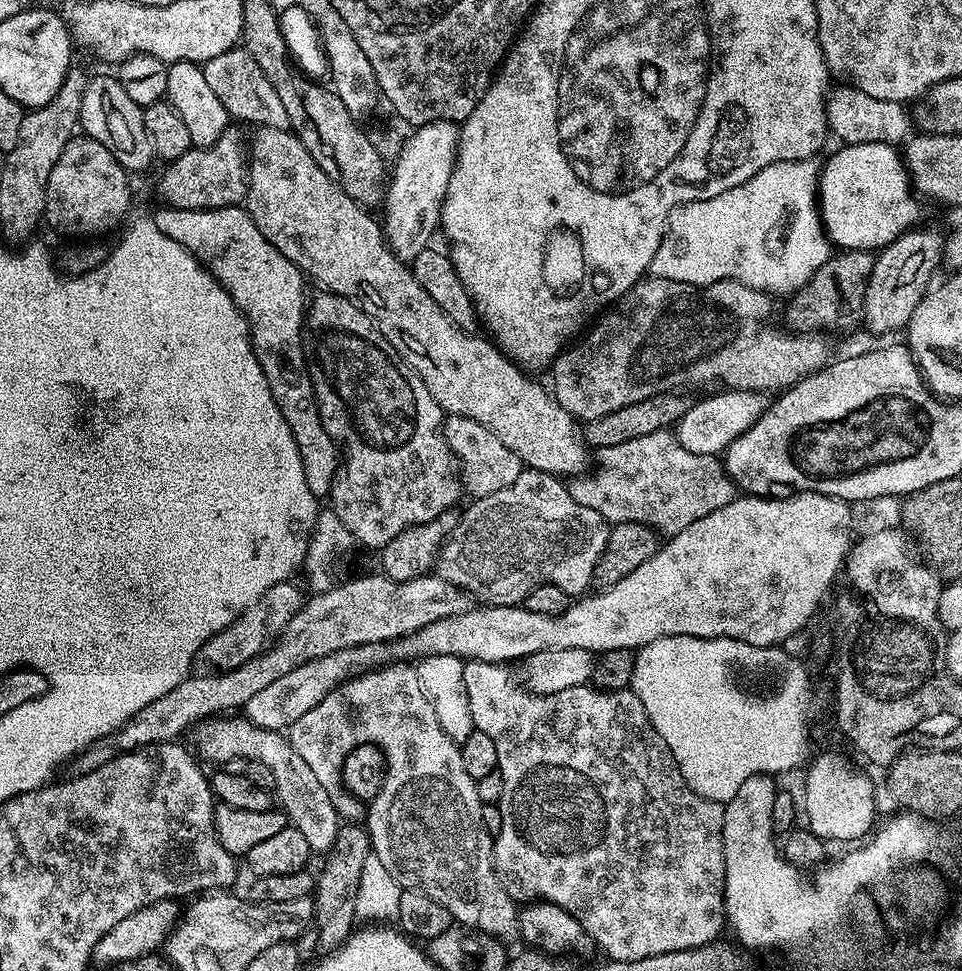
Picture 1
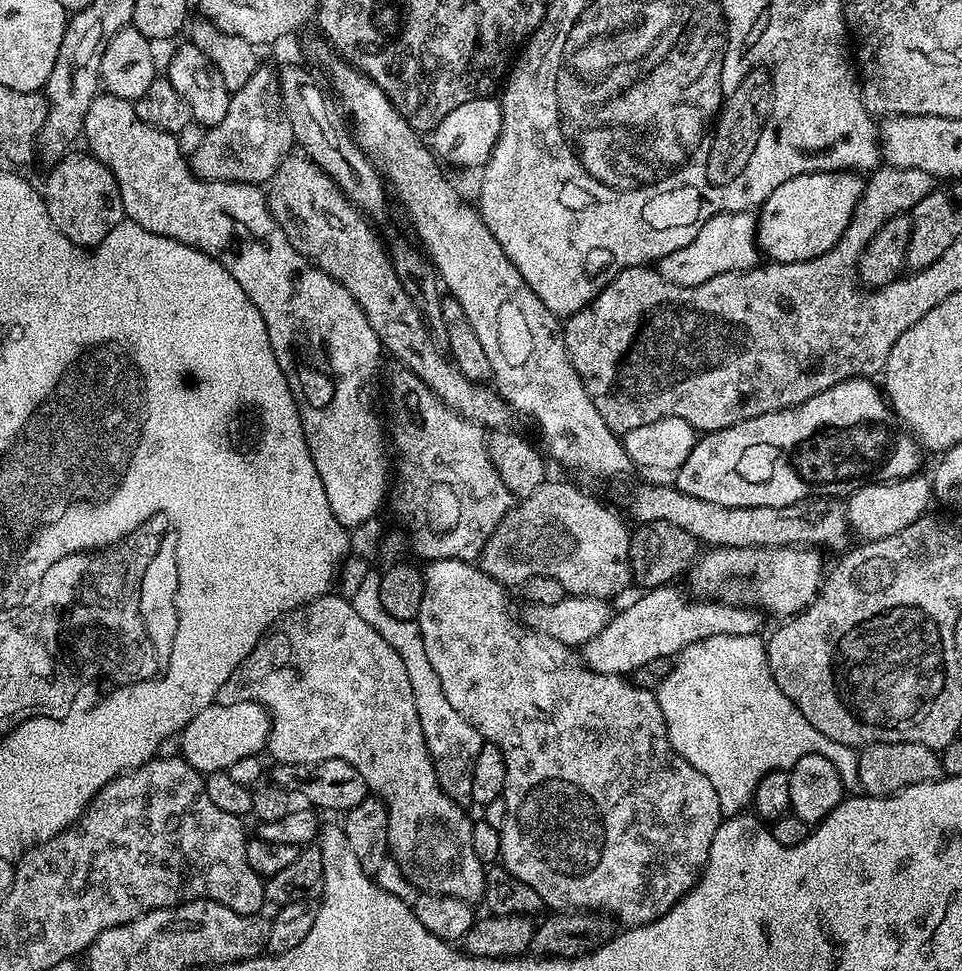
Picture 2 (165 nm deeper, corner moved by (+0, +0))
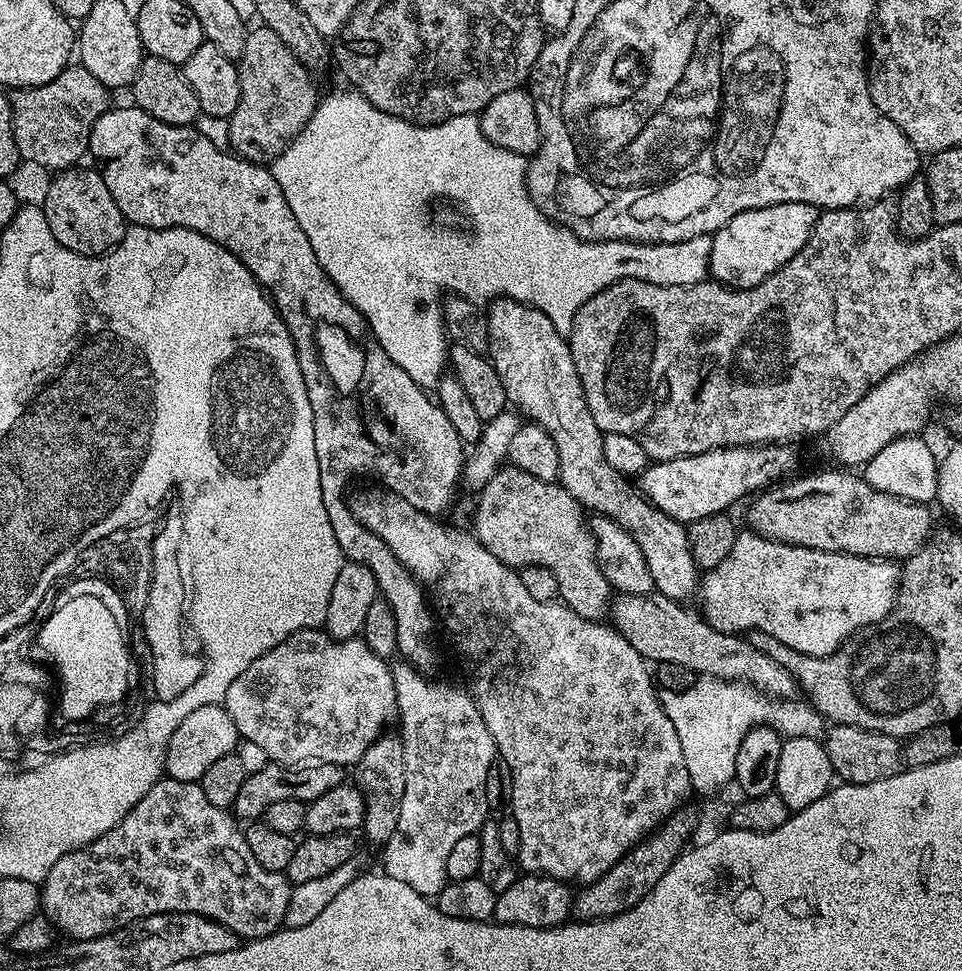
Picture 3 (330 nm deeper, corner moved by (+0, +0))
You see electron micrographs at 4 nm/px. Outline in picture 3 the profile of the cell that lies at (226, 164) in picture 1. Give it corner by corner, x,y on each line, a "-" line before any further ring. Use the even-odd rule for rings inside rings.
263,26
253,27
246,38
246,46
238,61
240,69
240,97
238,98
238,110
227,121
228,140
231,151
239,156
241,160
251,160
253,164
271,165
272,162
287,150
287,146
296,135
311,120
318,105
316,98
316,84
313,73
308,71
307,66
298,62
294,54
274,34
274,30

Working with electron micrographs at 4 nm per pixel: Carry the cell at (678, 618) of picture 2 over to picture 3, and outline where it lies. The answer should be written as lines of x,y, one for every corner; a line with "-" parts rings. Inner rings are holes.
744,530
737,535
734,542
734,550
721,562
717,568
707,569
703,573
698,585
698,601
700,600
699,611
702,613
708,625
719,632
730,632
733,634
748,634
753,630
765,632
778,642
786,642
790,650
798,650
807,656
832,656
848,640
853,639
857,634
879,625
889,614
892,613
892,605
896,602
896,593
900,586
900,568
890,560
871,560
865,556
851,556
841,552
819,552
793,544
783,544
777,540
767,540
751,530

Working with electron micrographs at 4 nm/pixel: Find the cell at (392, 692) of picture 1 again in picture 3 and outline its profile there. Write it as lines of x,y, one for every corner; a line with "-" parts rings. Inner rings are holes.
307,628
301,632
295,632
290,638
286,638
286,642
274,646
268,652
262,653
257,660
250,662
250,666
246,666
246,670
242,670
242,674
238,674
234,682
230,682
230,690
226,690
226,698
222,706
228,711
230,718
234,718
234,726
240,732
241,737
245,741
248,739
258,751
265,752
269,761
285,766
304,766
312,761
322,764
355,766
362,758
362,754
366,754
368,747
380,739
385,731
384,723
390,718
393,719
396,711
396,695
389,661
385,657
374,654
374,650
364,645
363,639
353,638
339,641
332,639
327,631
320,628

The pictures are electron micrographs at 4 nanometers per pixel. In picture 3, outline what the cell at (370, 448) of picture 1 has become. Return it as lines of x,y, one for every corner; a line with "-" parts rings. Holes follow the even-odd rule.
501,466
496,469
490,482
480,489
478,499
480,501
476,504
476,517
472,520
476,527
474,535
483,548
494,554
494,558
517,570
531,564
546,566
546,570
550,570
550,574
558,578
559,599
567,608
574,610
574,614
595,621
609,615
614,589
596,559
596,539
592,536
585,509
580,507
580,503
559,482
539,480
517,468

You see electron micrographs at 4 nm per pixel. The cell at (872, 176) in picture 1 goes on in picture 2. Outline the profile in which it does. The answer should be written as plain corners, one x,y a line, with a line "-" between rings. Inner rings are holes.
855,171
811,172
782,182
759,205
756,216
756,247
778,264
806,262
826,254
842,238
863,194
865,181

